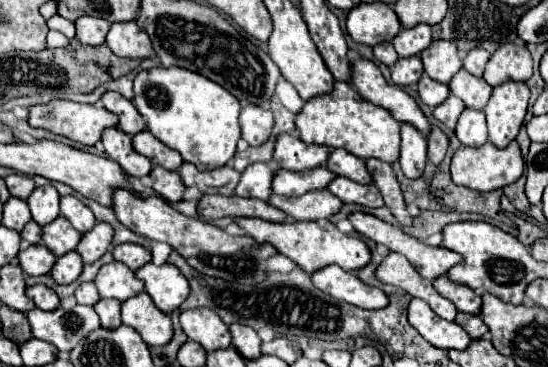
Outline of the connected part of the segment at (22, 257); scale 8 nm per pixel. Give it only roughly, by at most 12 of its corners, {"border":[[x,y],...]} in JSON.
{"border":[[43,244],[19,252],[29,276],[47,274],[57,258]]}

